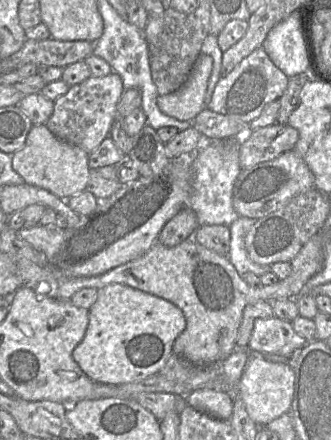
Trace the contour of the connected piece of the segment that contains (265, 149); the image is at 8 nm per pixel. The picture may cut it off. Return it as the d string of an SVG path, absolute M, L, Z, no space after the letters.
M277 122L247 132L240 141L241 168L250 168L293 151L298 139L299 133L295 128Z

